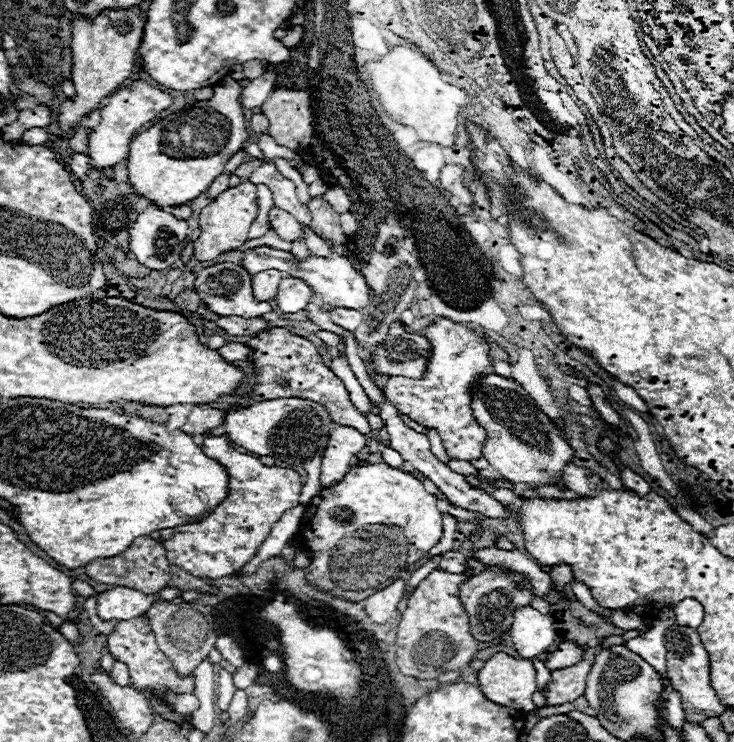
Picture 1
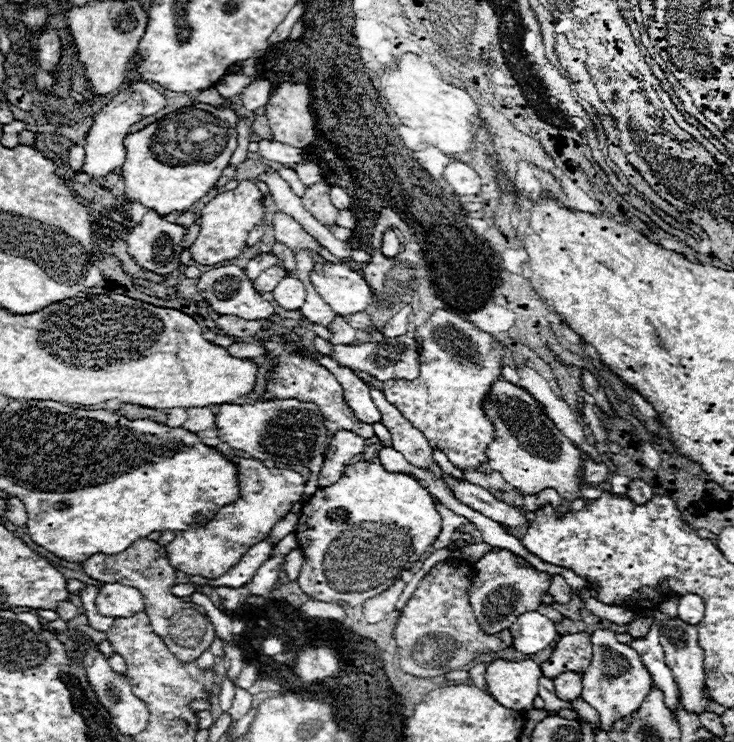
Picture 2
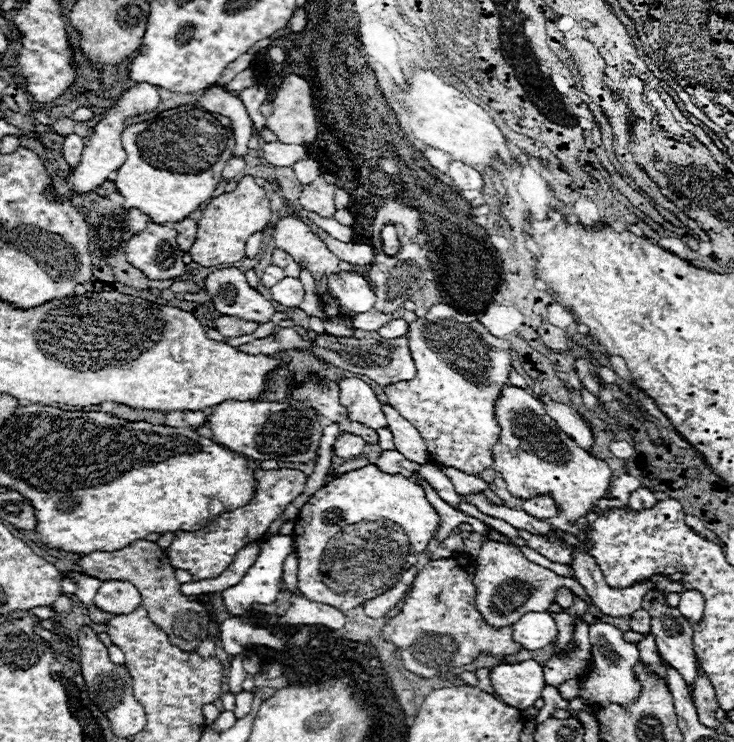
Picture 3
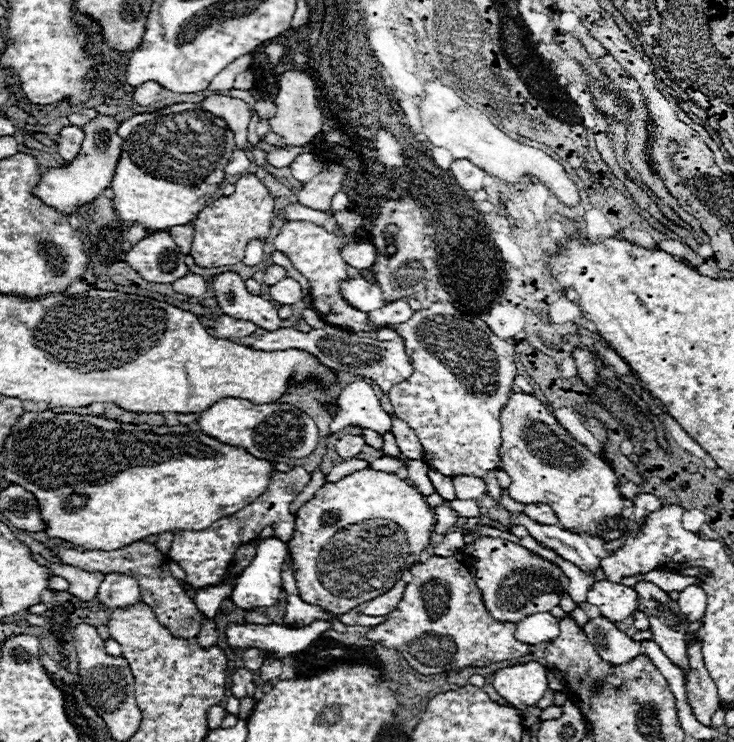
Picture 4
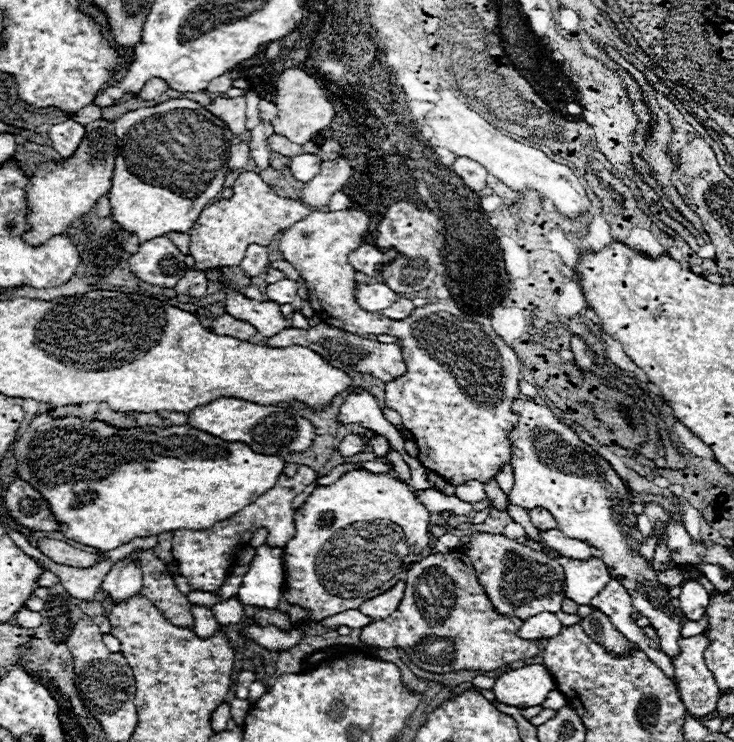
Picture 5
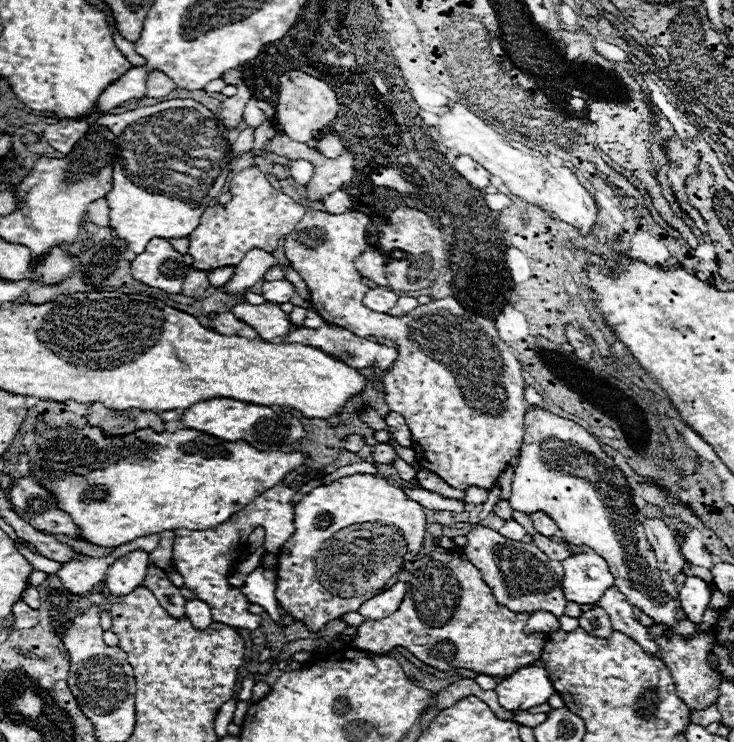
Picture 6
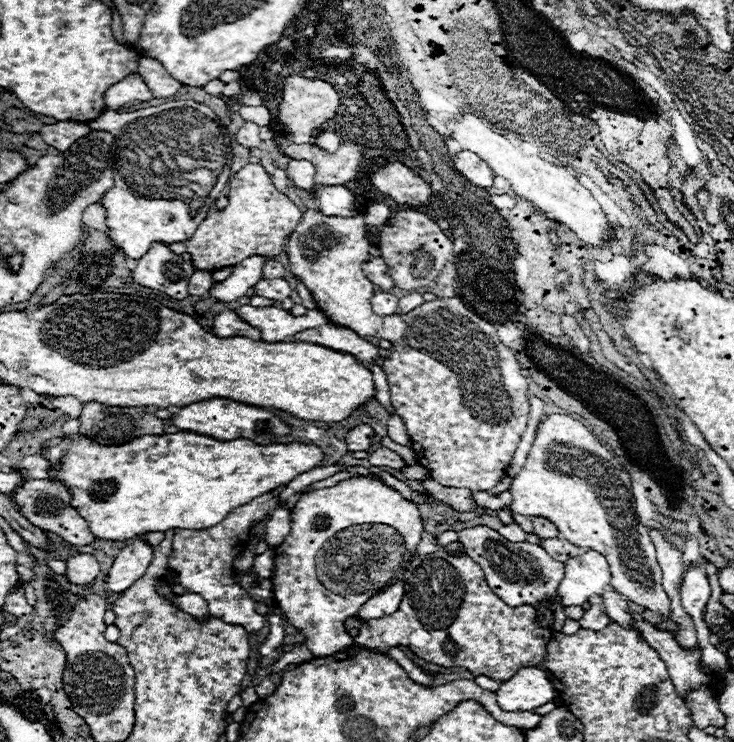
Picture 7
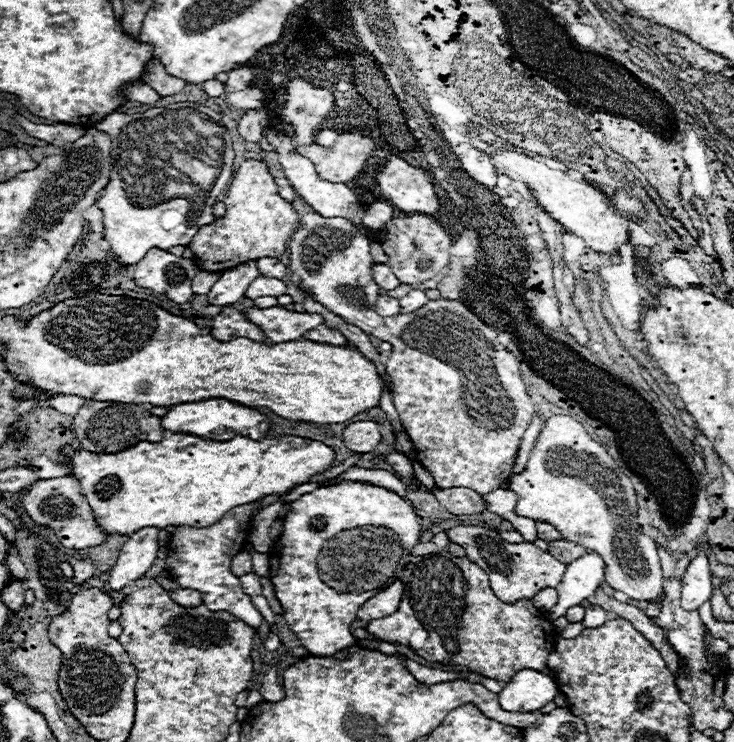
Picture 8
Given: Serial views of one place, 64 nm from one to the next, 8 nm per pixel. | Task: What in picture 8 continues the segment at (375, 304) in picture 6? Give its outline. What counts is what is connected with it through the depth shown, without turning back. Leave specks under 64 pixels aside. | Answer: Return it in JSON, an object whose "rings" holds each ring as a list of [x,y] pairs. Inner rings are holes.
{"rings":[[[380,296],[376,300],[376,312],[380,316],[396,316],[400,314],[400,304],[396,298],[390,298],[390,296]]]}

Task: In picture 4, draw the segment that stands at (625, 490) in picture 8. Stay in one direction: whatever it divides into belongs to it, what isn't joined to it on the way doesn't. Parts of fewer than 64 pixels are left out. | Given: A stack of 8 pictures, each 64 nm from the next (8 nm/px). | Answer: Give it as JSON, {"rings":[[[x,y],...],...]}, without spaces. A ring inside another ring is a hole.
{"rings":[[[514,392],[512,398],[508,400],[508,404],[502,410],[502,460],[500,460],[500,468],[508,472],[508,476],[512,478],[512,484],[508,488],[508,494],[512,500],[520,502],[520,504],[548,504],[556,518],[558,524],[564,530],[574,532],[576,528],[580,528],[582,532],[596,536],[604,542],[610,542],[608,538],[608,530],[604,528],[606,518],[622,518],[624,512],[624,496],[620,494],[620,486],[618,486],[618,478],[614,474],[614,470],[610,468],[610,464],[606,464],[602,458],[598,458],[596,454],[592,454],[586,446],[582,446],[578,440],[572,438],[572,434],[558,424],[558,420],[552,416],[552,412],[532,394],[522,394],[522,392]],[[640,580],[632,588],[636,588],[638,594],[638,610],[650,620],[650,632],[654,634],[652,640],[676,666],[686,670],[686,640],[690,636],[686,634],[688,620],[680,612],[678,602],[652,582]]]}

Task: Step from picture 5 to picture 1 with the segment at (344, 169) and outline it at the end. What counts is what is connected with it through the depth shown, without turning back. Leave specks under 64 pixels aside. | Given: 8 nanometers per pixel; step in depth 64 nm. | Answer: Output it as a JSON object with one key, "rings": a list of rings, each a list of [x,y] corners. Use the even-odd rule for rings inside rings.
{"rings":[[[324,196],[310,198],[308,210],[312,214],[312,224],[316,230],[320,230],[326,238],[334,240],[334,244],[346,244],[346,238],[342,236],[338,212],[332,210],[332,206],[324,200]]]}

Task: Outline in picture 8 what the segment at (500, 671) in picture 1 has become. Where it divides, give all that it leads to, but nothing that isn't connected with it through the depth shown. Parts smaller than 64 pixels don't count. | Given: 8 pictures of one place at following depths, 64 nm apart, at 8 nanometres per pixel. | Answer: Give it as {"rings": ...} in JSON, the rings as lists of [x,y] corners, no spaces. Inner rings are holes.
{"rings":[[[522,670],[516,672],[512,682],[498,694],[500,706],[508,712],[538,712],[542,706],[554,700],[558,686],[542,672]]]}

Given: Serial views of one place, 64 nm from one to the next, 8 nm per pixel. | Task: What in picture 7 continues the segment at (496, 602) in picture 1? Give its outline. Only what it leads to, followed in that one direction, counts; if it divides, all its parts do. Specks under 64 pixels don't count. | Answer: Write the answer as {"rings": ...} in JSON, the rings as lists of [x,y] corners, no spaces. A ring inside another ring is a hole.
{"rings":[[[474,526],[474,528],[464,528],[458,532],[458,542],[464,544],[466,554],[480,564],[480,568],[486,574],[488,586],[500,596],[510,606],[520,606],[520,604],[532,604],[536,606],[540,600],[549,599],[549,609],[554,613],[553,629],[562,632],[564,626],[564,610],[558,604],[556,590],[564,578],[564,564],[554,560],[542,546],[530,544],[530,542],[508,542],[502,538],[496,530],[488,526]]]}

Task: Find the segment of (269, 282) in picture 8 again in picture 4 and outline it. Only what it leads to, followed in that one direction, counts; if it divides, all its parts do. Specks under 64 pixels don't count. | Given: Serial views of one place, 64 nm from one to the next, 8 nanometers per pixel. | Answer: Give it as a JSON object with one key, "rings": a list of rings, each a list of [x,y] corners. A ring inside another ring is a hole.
{"rings":[[[284,278],[280,282],[276,282],[274,286],[268,288],[268,294],[274,302],[282,304],[282,306],[292,306],[298,300],[302,300],[302,288],[296,280],[292,278]]]}

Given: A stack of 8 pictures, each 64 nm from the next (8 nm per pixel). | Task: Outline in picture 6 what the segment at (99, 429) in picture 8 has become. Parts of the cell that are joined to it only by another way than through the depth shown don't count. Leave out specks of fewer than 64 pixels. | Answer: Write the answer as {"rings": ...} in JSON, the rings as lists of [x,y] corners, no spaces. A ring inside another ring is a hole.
{"rings":[[[100,402],[90,404],[90,408],[86,412],[86,424],[98,426],[106,434],[114,434],[114,436],[124,436],[124,434],[142,430],[142,428],[152,428],[156,432],[164,430],[164,422],[156,412],[138,410],[138,408],[110,410],[110,408],[102,406]]]}

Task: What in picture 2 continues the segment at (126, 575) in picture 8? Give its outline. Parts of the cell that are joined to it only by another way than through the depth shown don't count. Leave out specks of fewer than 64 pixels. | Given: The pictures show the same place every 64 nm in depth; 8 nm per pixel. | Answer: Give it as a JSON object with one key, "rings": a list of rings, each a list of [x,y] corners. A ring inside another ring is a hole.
{"rings":[[[102,584],[98,596],[96,596],[96,608],[104,616],[112,618],[128,618],[140,610],[144,610],[144,598],[142,594],[124,584]]]}

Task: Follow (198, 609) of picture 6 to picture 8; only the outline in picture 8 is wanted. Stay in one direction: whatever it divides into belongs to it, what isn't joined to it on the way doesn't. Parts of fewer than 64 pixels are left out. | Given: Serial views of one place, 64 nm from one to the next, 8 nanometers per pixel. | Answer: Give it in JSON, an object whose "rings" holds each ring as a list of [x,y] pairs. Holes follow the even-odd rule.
{"rings":[[[178,588],[178,590],[170,590],[170,596],[176,604],[182,604],[182,606],[198,606],[202,602],[200,598],[200,592],[196,590],[190,590],[190,588]]]}

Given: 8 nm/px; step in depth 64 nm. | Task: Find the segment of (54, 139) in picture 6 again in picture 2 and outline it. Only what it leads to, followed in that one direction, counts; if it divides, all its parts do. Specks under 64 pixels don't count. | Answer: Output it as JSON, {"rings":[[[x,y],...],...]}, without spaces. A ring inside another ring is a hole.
{"rings":[[[76,142],[70,144],[70,150],[68,150],[68,164],[74,172],[80,172],[82,170],[82,164],[84,164],[84,148]]]}

